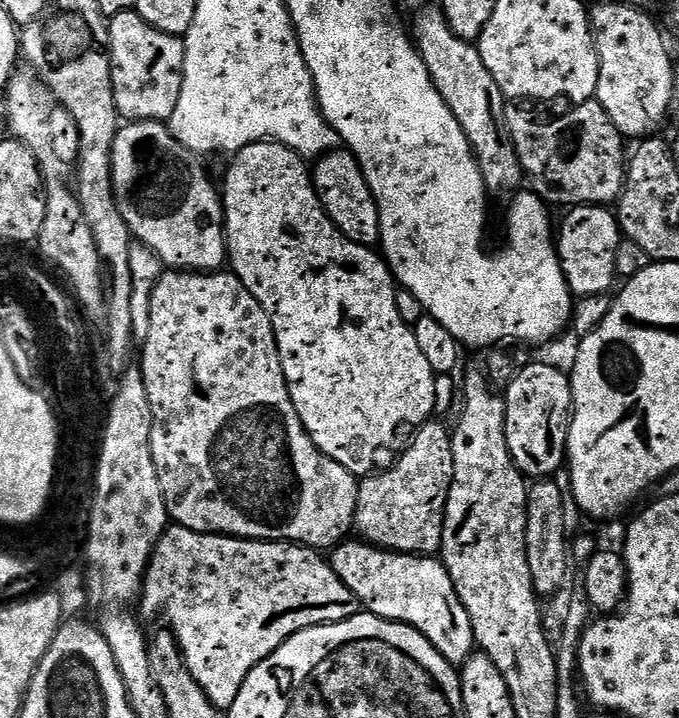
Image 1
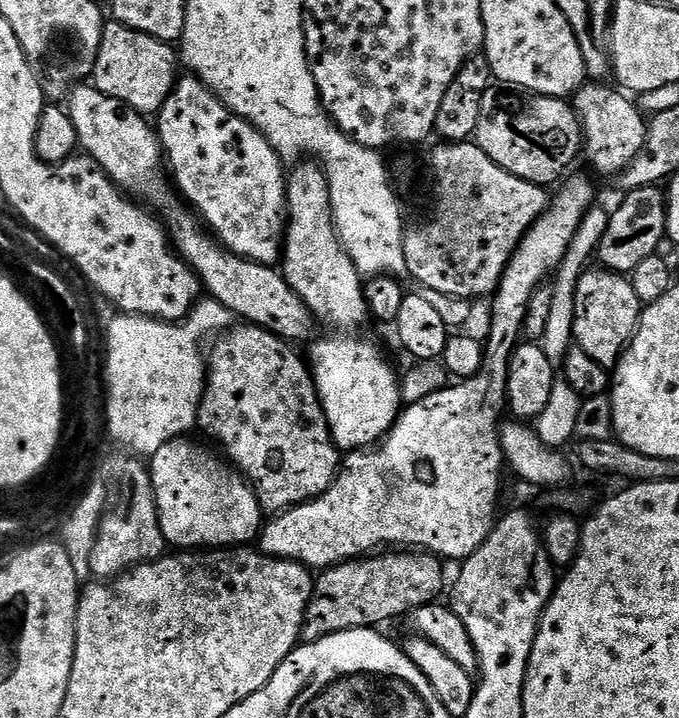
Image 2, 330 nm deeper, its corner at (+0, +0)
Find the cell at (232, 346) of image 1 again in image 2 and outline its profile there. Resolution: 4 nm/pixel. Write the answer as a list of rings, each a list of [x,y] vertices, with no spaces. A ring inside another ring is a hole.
[[[247,322],[239,326],[233,326],[223,333],[215,341],[216,345],[211,345],[210,355],[207,357],[208,383],[204,386],[204,397],[200,403],[200,419],[198,421],[199,431],[204,431],[206,435],[213,436],[218,443],[224,447],[223,455],[238,469],[241,476],[252,485],[256,492],[256,497],[260,503],[261,509],[268,514],[279,514],[287,512],[289,508],[296,507],[297,504],[305,504],[307,500],[313,500],[316,496],[321,496],[334,481],[336,474],[340,471],[342,463],[341,453],[332,441],[332,430],[328,427],[328,420],[324,417],[324,411],[320,405],[320,398],[316,394],[316,381],[312,379],[311,371],[300,356],[295,352],[293,345],[287,340],[282,340],[272,332],[267,332],[264,328],[258,328],[255,324]]]

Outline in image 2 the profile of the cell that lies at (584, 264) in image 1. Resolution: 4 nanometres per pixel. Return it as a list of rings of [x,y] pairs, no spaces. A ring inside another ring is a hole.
[[[585,270],[580,276],[576,301],[574,302],[574,330],[572,338],[575,347],[586,350],[598,366],[615,369],[630,341],[640,325],[642,305],[634,286],[627,275],[619,272]]]

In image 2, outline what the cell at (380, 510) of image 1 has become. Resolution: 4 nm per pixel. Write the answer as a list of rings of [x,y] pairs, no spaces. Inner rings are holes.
[[[388,550],[383,554],[373,555],[371,558],[345,560],[343,564],[337,564],[335,568],[323,569],[314,580],[312,600],[308,603],[308,609],[304,615],[303,639],[311,642],[351,628],[384,626],[380,624],[394,619],[395,616],[407,617],[416,608],[433,603],[439,597],[436,595],[444,588],[443,566],[445,567],[437,557],[423,550]]]

